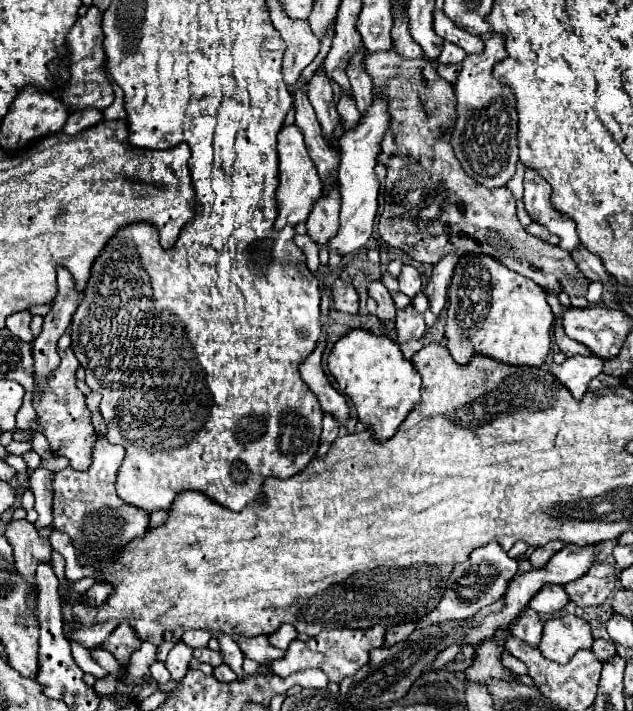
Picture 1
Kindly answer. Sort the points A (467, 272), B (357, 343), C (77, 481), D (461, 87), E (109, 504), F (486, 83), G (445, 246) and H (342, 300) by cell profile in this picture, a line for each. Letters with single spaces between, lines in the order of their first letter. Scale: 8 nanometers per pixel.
A
B
C E
D F
G
H

